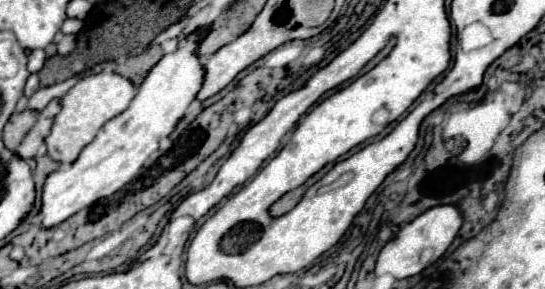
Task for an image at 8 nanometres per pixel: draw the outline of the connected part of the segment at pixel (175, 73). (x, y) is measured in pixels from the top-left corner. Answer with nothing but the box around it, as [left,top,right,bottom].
[43,28,209,228]

